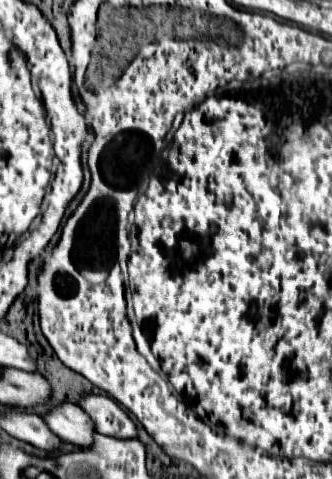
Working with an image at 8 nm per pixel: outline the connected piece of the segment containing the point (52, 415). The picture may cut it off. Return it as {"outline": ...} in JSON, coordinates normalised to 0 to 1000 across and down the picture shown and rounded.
{"outline":[[[217,839],[163,843],[139,864],[127,864],[145,894],[199,923],[265,935],[277,927],[283,889],[277,877]]]}

